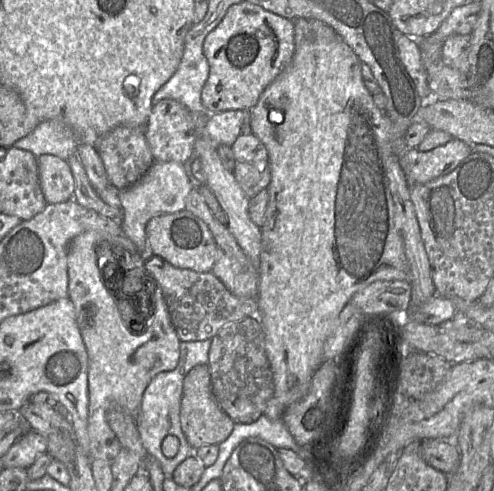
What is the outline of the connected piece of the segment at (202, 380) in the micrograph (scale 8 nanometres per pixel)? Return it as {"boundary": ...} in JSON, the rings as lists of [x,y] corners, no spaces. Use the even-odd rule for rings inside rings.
{"boundary":[[[208,364],[195,366],[184,379],[180,422],[182,431],[194,450],[206,445],[219,445],[233,430],[235,422],[222,410],[213,394]]]}

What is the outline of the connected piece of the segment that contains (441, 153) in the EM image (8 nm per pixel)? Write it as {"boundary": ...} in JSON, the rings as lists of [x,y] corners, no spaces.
{"boundary":[[[452,137],[446,144],[430,151],[407,149],[398,160],[408,183],[423,184],[451,172],[471,152],[471,146]]]}

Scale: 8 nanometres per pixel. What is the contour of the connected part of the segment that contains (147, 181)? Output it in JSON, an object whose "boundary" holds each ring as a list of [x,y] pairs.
{"boundary":[[[154,161],[149,170],[133,185],[120,189],[123,233],[134,243],[140,253],[148,253],[146,224],[155,216],[185,210],[186,198],[194,185],[186,174],[184,165],[174,161]]]}

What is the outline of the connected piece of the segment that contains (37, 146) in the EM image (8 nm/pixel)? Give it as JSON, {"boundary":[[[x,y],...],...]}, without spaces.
{"boundary":[[[54,118],[40,122],[29,135],[15,142],[13,147],[30,151],[37,158],[52,154],[67,161],[76,152],[78,144],[71,128],[63,120]]]}

